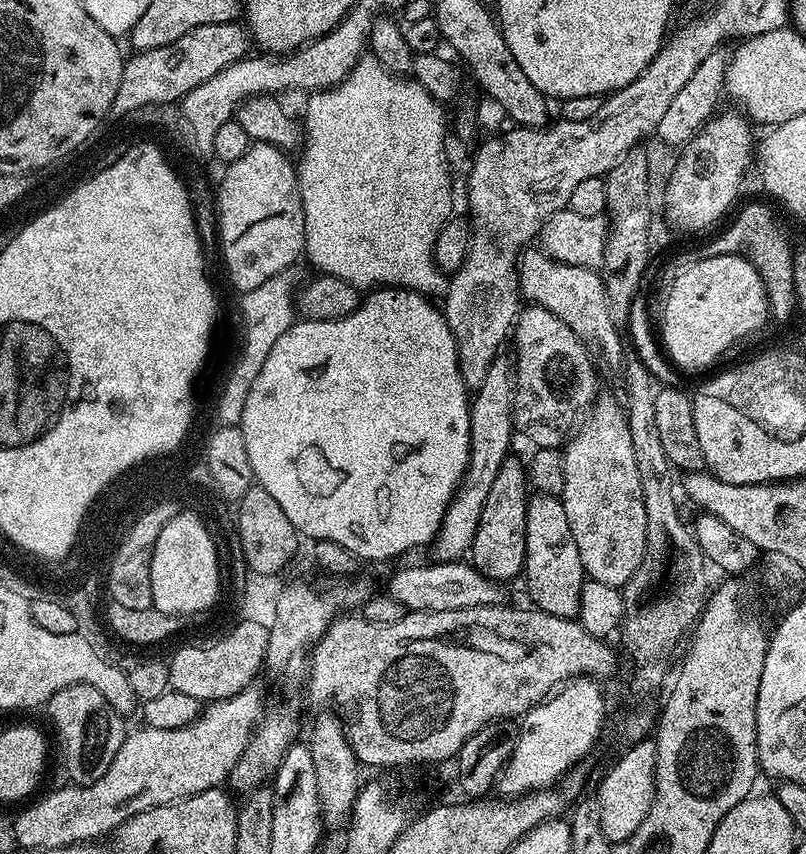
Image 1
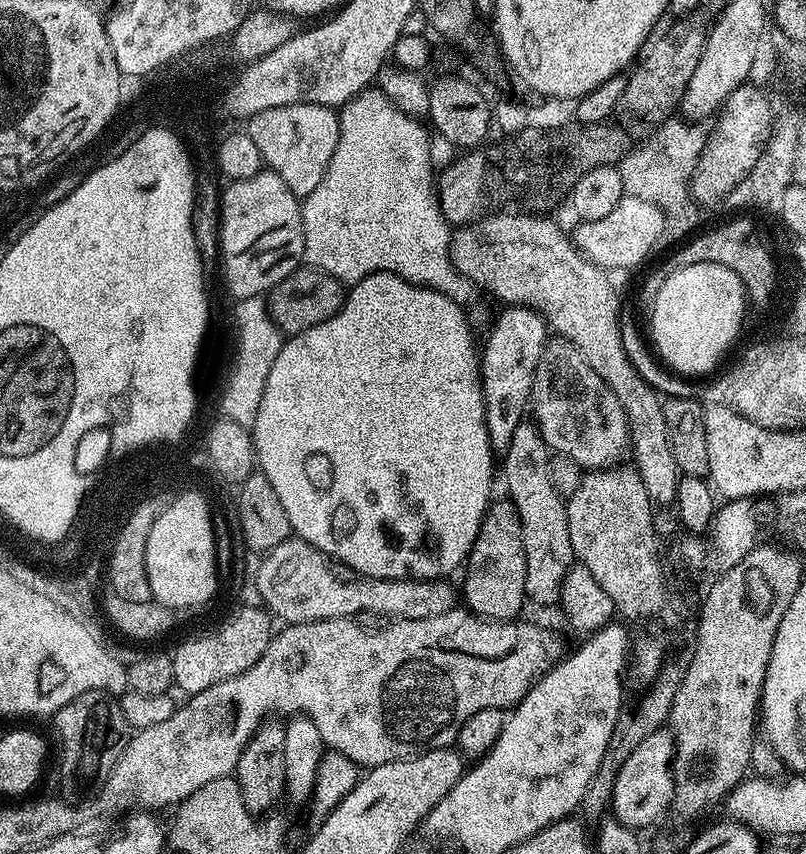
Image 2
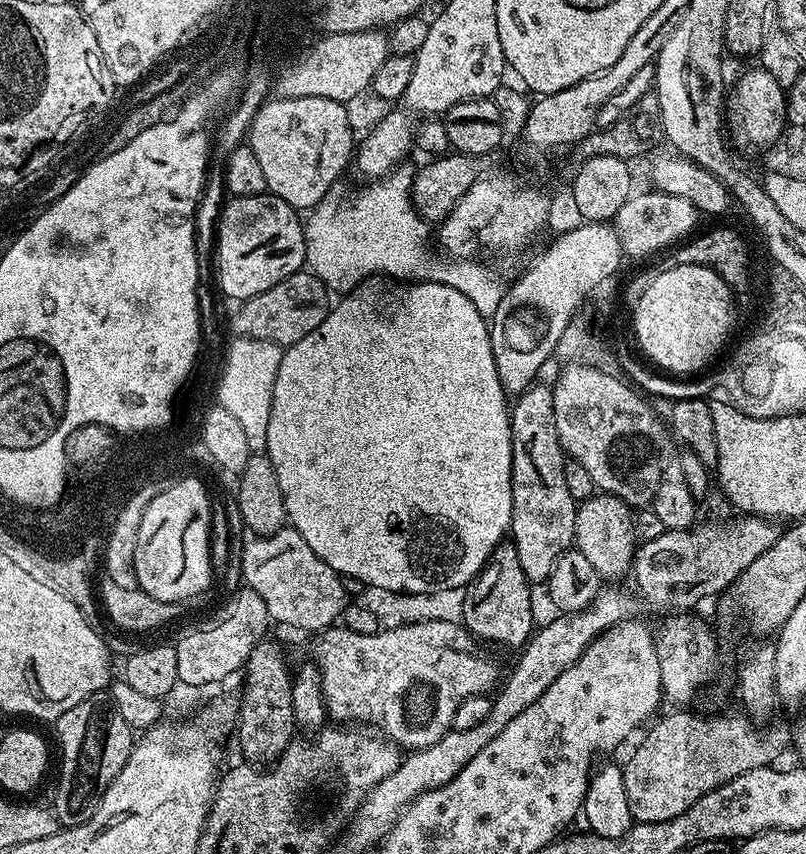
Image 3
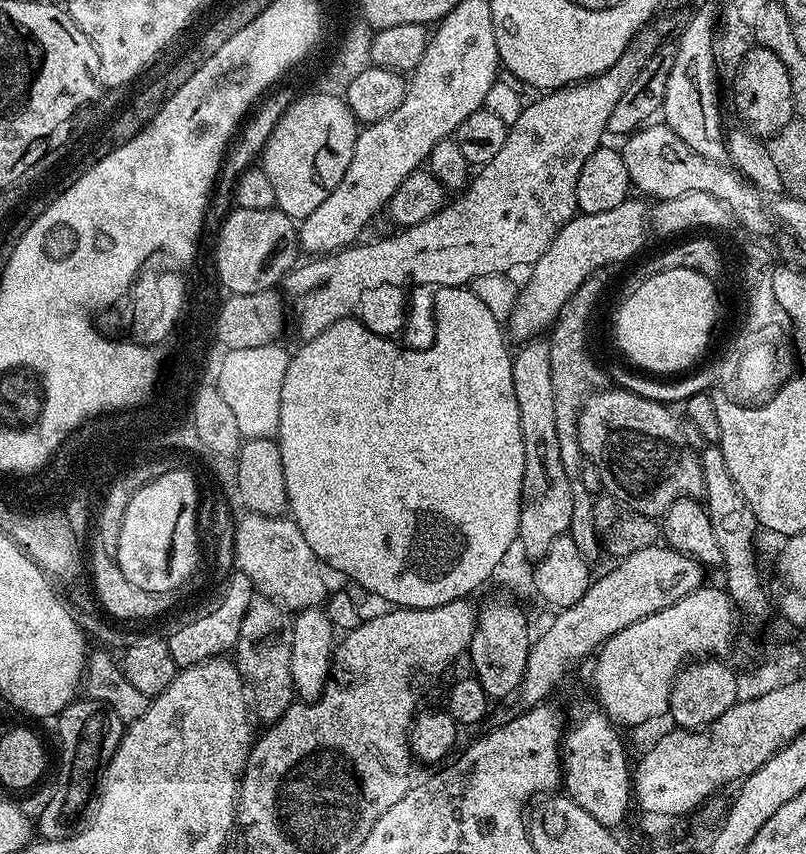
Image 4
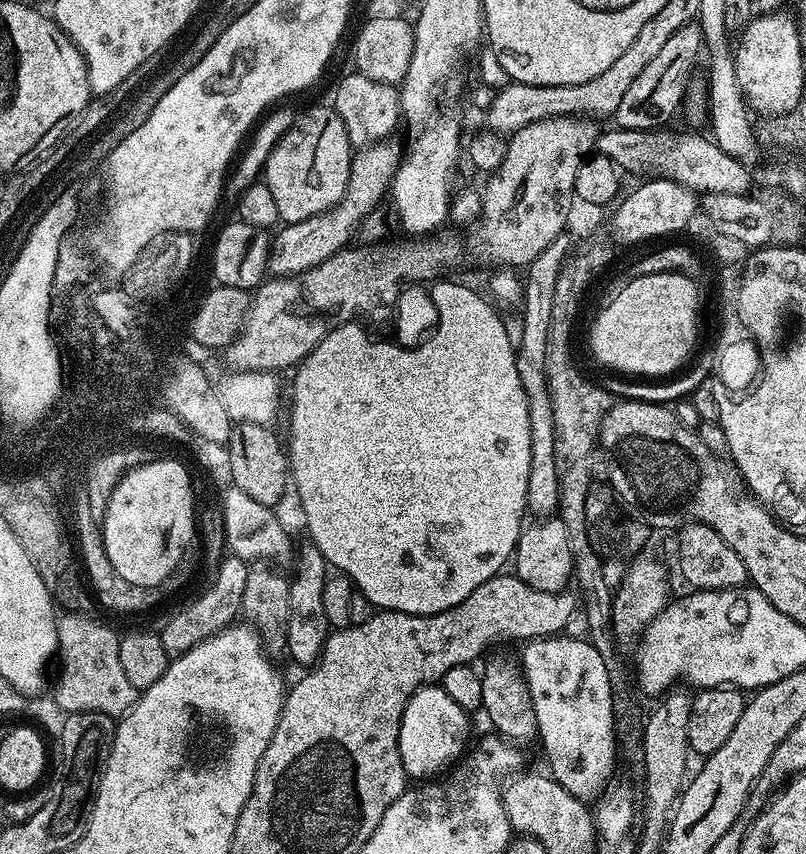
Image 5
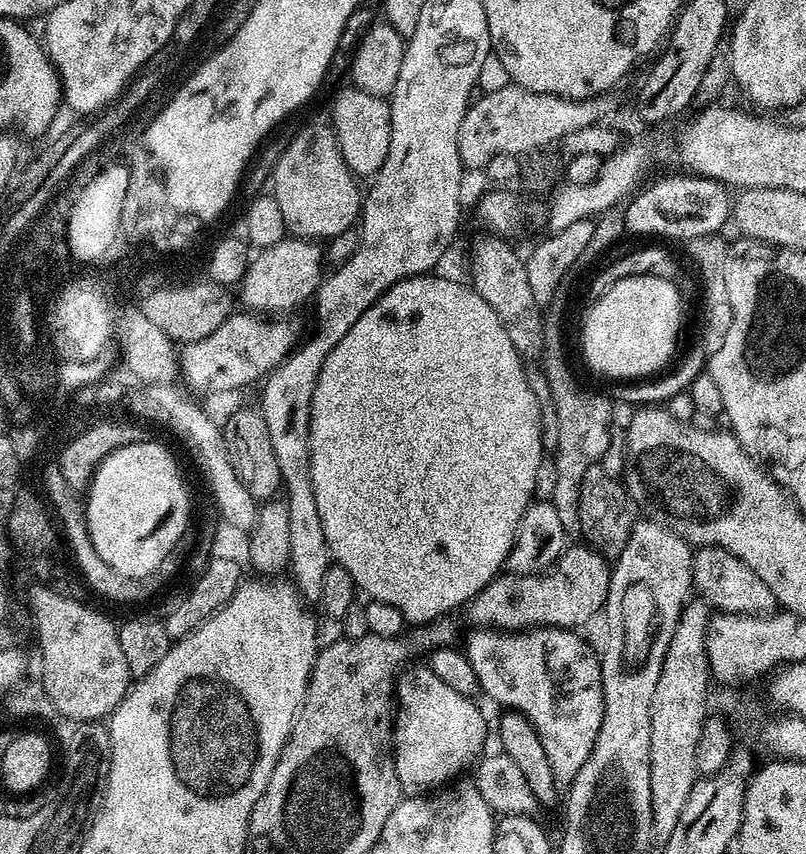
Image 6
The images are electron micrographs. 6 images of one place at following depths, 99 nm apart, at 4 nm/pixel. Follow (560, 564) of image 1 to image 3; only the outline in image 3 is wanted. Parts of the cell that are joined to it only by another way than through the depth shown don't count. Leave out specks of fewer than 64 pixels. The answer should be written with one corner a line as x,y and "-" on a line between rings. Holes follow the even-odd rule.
533,383
532,387
527,388
525,392
519,393
510,408
510,415
512,417
512,527
510,529
510,540
518,550
518,562
522,562
522,570
530,582
537,582
536,580
540,580
540,582
547,581
549,574
552,573
554,566
558,562
558,558
563,552
567,552
573,547
576,539
576,509
578,507
578,501
570,498
570,489
566,487
566,478
564,477
566,457
564,447
562,447
558,438
558,430
554,426
554,398
552,389
547,383
545,385
540,383

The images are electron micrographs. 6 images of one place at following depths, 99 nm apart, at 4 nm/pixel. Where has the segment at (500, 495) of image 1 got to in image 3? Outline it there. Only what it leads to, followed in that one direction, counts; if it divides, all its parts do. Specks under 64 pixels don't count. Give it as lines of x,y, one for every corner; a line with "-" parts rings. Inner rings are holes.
501,542
490,554
482,571
467,585
462,619
465,629
477,641
489,640
492,644
501,644
502,647
513,650
523,648
534,631
532,588
533,585
522,570
522,562
518,562
515,544

